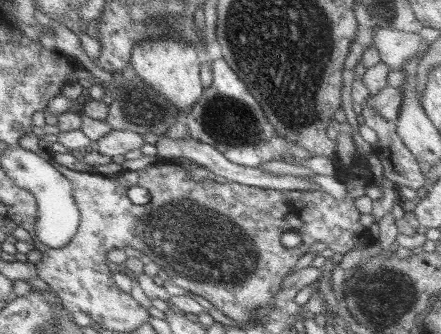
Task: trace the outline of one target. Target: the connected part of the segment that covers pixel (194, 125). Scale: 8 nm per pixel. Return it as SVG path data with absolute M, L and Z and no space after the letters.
M224 58L214 60L211 70L212 84L188 110L188 141L212 145L216 151L226 156L228 161L256 169L269 161L289 163L290 159L297 159L304 163L312 158L306 150L276 134L274 126L268 121L256 98L250 93L245 82L236 77L236 73L230 69Z

